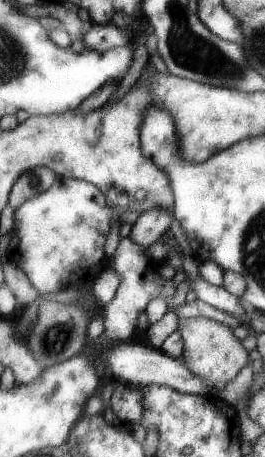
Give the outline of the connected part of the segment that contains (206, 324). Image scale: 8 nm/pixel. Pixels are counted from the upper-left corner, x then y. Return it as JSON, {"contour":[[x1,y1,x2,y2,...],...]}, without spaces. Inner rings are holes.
{"contour":[[204,317,179,318,178,330,182,333,184,341,182,360,195,375,207,380,213,387,225,386,249,361,249,353,245,351,241,341,233,335,233,329,227,324]]}

